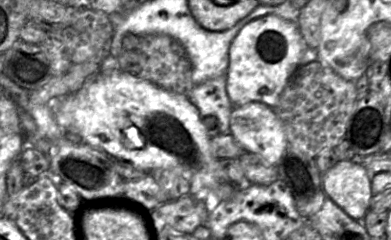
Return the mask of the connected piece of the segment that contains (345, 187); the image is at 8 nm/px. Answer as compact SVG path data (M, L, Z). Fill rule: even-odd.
M338 161L322 174L325 195L346 214L362 221L370 210L374 196L371 189L371 173L357 161Z

